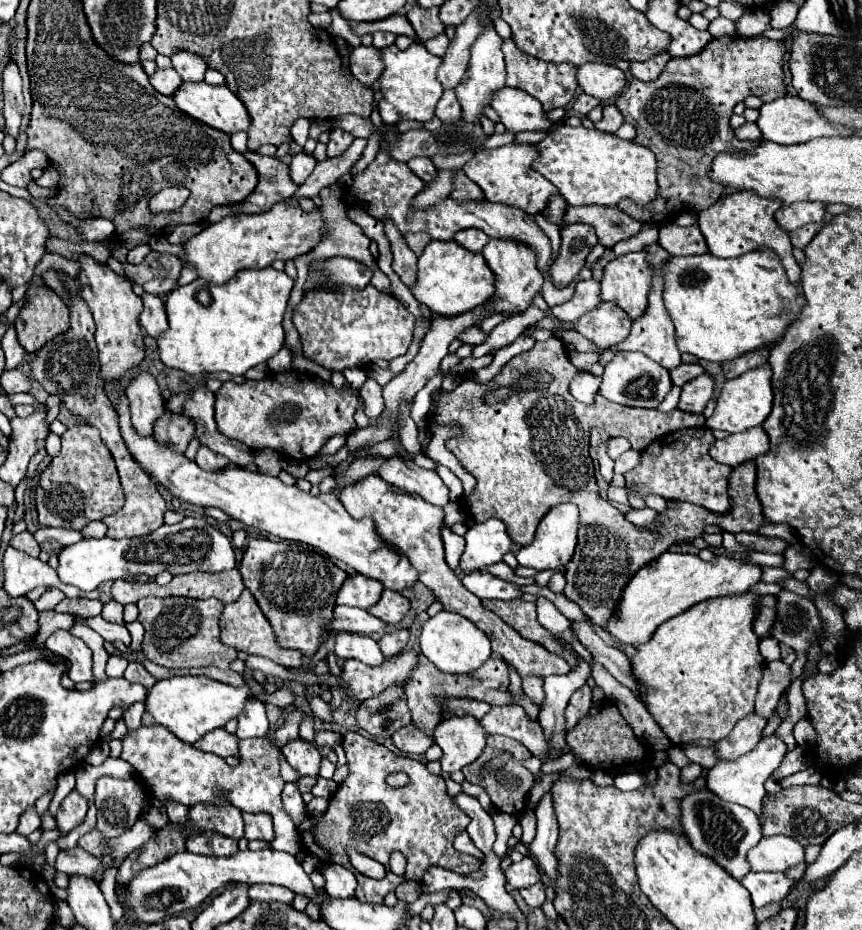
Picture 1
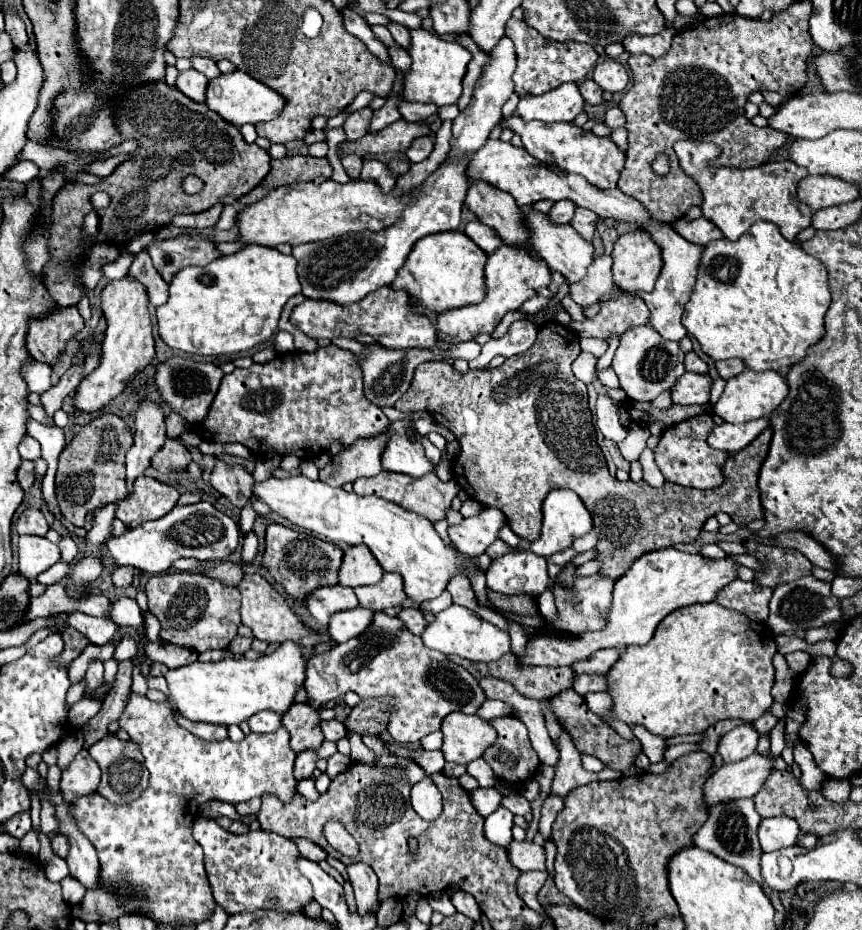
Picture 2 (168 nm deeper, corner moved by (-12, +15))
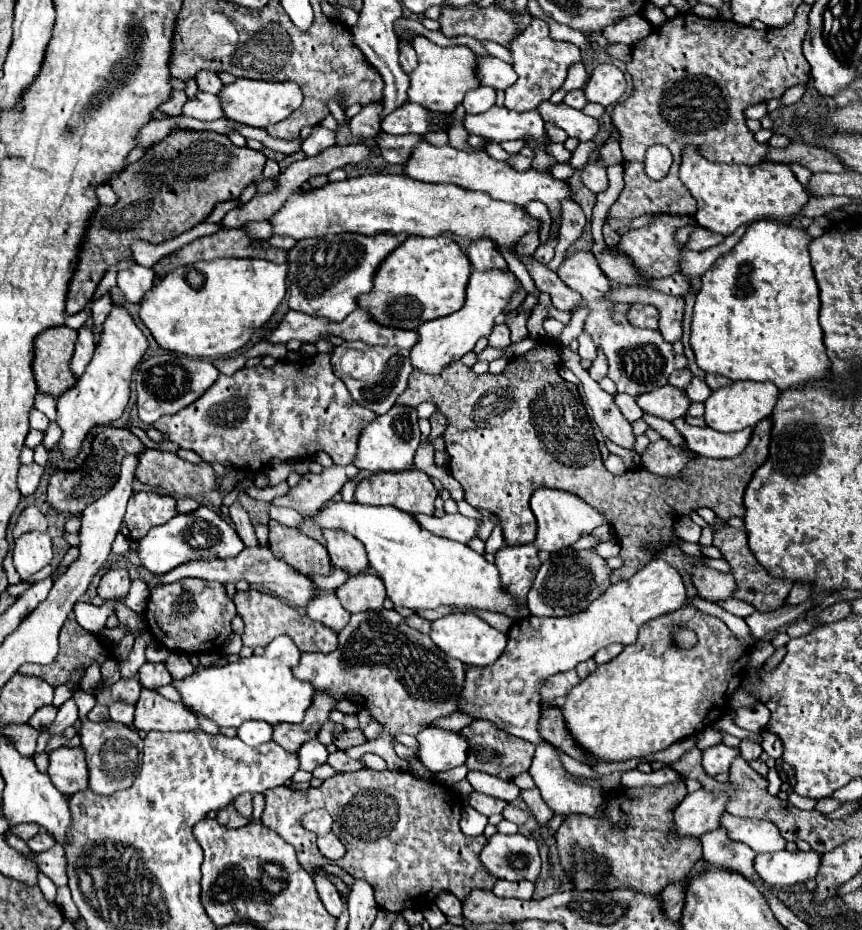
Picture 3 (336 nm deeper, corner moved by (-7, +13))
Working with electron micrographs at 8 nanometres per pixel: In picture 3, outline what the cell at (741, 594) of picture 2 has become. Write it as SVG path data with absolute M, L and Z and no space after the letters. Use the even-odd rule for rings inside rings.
M692 566L690 574L692 574L692 584L698 590L698 594L710 602L730 598L732 592L736 590L736 582L730 572L724 574L706 566Z

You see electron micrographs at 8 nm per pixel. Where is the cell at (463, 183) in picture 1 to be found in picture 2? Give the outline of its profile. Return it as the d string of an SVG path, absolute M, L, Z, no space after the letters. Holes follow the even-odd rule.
M473 180L467 190L465 204L477 214L483 224L497 228L505 244L527 244L531 248L529 236L523 228L523 214L515 204L513 196L501 192L499 188L495 190L491 184L485 184L481 180Z

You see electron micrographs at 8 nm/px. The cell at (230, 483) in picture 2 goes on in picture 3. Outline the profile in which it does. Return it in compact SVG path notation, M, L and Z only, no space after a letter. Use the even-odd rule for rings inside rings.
M234 502L234 504L230 506L230 520L234 522L234 528L236 528L240 540L244 542L246 548L258 546L258 540L256 540L254 526L252 526L252 522L250 522L250 516L248 516L248 512L246 512L244 508L240 508L238 502Z

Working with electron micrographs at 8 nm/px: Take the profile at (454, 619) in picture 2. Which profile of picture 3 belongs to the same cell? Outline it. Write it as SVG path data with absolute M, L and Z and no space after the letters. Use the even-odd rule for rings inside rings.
M448 614L444 618L434 620L430 638L440 650L444 650L448 656L460 660L466 666L490 666L504 652L506 640L508 640L504 632L492 628L490 624L480 620L476 614Z

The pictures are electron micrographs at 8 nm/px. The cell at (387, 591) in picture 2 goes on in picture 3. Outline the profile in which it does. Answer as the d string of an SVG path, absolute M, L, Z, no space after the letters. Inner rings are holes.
M358 574L358 576L350 576L348 582L340 586L336 590L336 596L350 614L356 614L364 610L382 610L386 590L384 590L384 582L378 576Z

